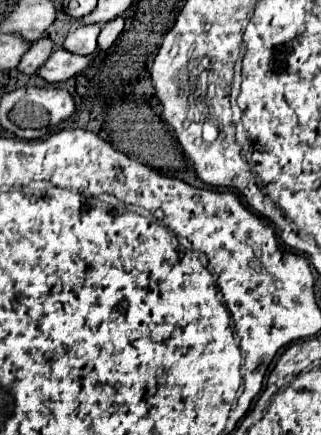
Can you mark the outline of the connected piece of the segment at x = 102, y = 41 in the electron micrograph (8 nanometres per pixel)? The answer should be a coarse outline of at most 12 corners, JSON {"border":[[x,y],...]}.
{"border":[[123,16],[107,22],[99,34],[101,50],[113,46],[123,32]]}

